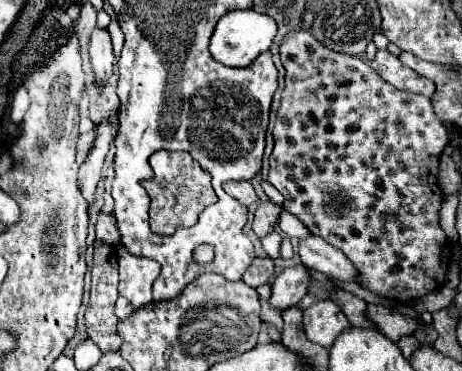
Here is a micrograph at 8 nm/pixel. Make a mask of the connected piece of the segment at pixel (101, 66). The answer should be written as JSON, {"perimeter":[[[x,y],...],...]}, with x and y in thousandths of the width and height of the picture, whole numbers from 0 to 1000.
{"perimeter":[[[206,75],[197,86],[193,108],[193,151],[197,151],[197,183],[206,194],[206,221],[214,232],[232,226],[236,205],[245,199],[245,140],[240,140],[240,102],[232,81]]]}

